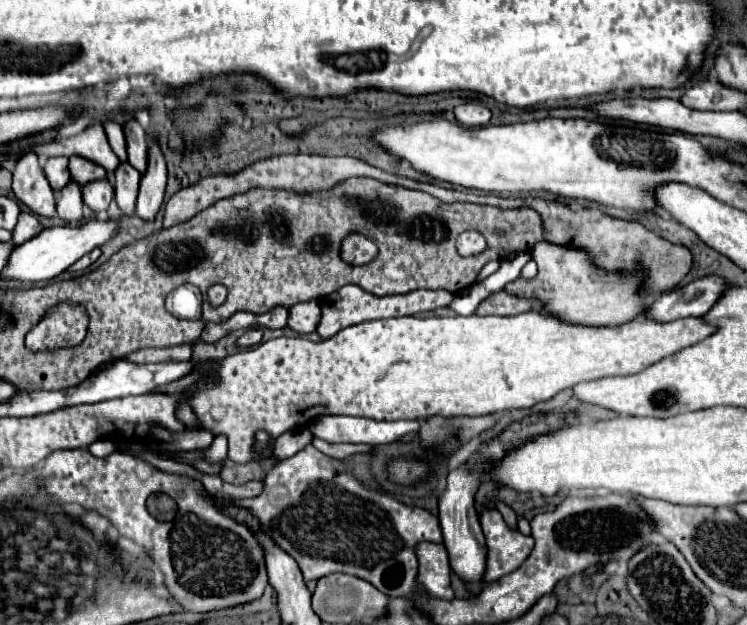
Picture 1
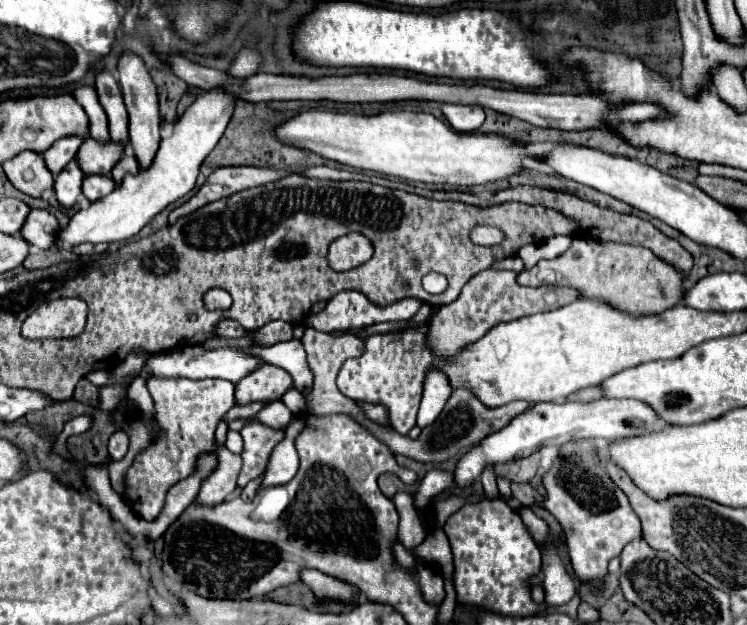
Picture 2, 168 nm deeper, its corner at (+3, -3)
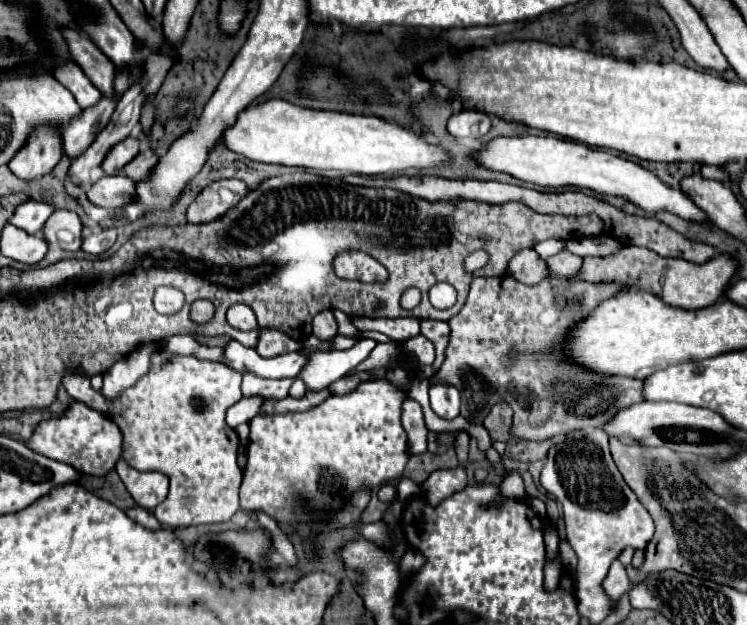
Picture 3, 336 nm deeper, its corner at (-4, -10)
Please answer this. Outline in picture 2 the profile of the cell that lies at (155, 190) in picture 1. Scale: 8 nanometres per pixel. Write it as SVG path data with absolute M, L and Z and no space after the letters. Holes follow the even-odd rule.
M124 50L118 56L118 68L116 68L116 78L122 86L124 94L124 104L128 110L128 122L130 122L130 144L134 148L134 154L140 162L140 168L148 168L152 158L156 156L158 144L160 144L160 114L158 114L158 96L156 96L156 86L144 66L144 60L134 54Z

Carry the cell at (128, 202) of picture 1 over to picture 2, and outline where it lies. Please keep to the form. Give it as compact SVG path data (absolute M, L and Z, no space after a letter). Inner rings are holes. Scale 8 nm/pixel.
M126 152L122 158L120 158L120 162L112 168L112 178L116 180L116 184L120 184L122 182L122 178L124 178L124 174L136 174L136 172L140 172L140 164L138 164L138 160L136 160L136 156L132 154L132 152Z

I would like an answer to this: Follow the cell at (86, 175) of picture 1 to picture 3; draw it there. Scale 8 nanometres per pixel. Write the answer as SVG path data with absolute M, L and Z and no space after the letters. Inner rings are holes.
M127 137L123 141L119 141L117 145L113 145L109 149L109 153L105 155L101 169L105 171L105 175L117 175L121 173L121 169L139 153L139 139L137 137Z

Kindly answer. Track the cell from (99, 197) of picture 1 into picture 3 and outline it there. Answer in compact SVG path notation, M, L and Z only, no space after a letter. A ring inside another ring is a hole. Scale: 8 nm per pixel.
M125 175L115 177L101 177L99 181L87 187L87 197L93 205L115 211L127 205L135 197L135 183Z

